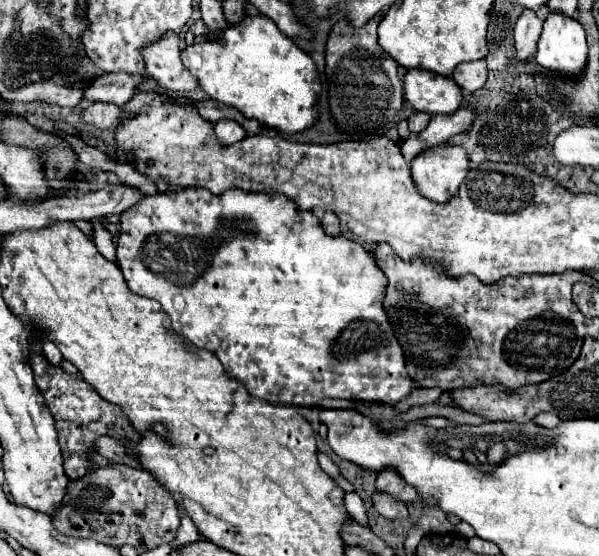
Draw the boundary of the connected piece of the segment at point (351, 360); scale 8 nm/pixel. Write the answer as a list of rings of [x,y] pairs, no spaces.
[[[171,186],[169,194],[143,196],[135,206],[121,212],[119,226],[121,226],[121,234],[117,240],[117,260],[131,292],[161,302],[163,310],[169,314],[173,322],[173,330],[179,332],[197,348],[205,348],[213,352],[223,364],[225,372],[241,380],[255,398],[261,398],[267,402],[285,402],[291,406],[313,406],[323,398],[397,404],[399,400],[407,398],[415,388],[419,388],[419,384],[415,380],[409,380],[409,374],[405,372],[405,356],[401,352],[401,344],[397,336],[393,336],[393,328],[389,324],[389,318],[385,316],[383,296],[385,296],[387,280],[381,268],[377,268],[373,254],[367,248],[363,248],[359,242],[353,242],[343,234],[329,236],[321,226],[321,220],[313,212],[301,212],[297,204],[287,196],[255,194],[255,192],[243,192],[243,190],[229,190],[229,192],[223,192],[221,196],[215,196],[207,188]]]

